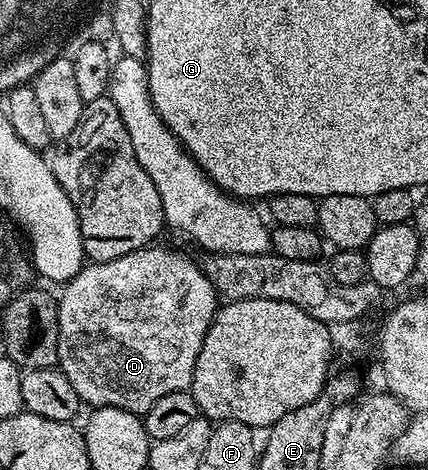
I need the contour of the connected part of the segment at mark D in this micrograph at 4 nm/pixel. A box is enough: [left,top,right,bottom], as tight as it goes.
[58,245,218,413]

